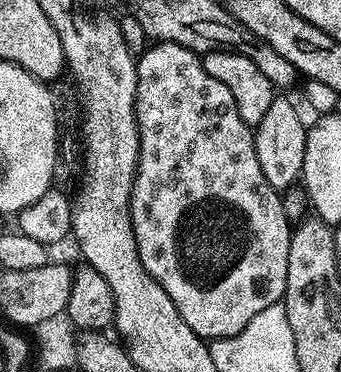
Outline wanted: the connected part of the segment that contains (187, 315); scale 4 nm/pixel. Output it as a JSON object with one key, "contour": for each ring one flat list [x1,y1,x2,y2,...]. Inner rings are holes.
{"contour":[[164,42,154,43,146,47,145,51,136,57,137,61,137,97,135,110,137,111,137,129,139,130,139,162,131,194,131,218,135,242,139,246,139,258,143,266,167,290,167,298,175,302,175,310,195,334,212,342,222,340,228,336,239,334,255,314,267,310,267,306,278,303,284,297,287,286,287,254,291,250,291,216,285,212,283,196,276,188,272,188,263,178,263,169,259,166,259,154,255,154,253,141,254,129,243,118,239,118,239,109,235,106,235,98,231,98,231,90,223,86,216,78,211,78,207,70,203,70,201,56,189,48,178,44]]}

